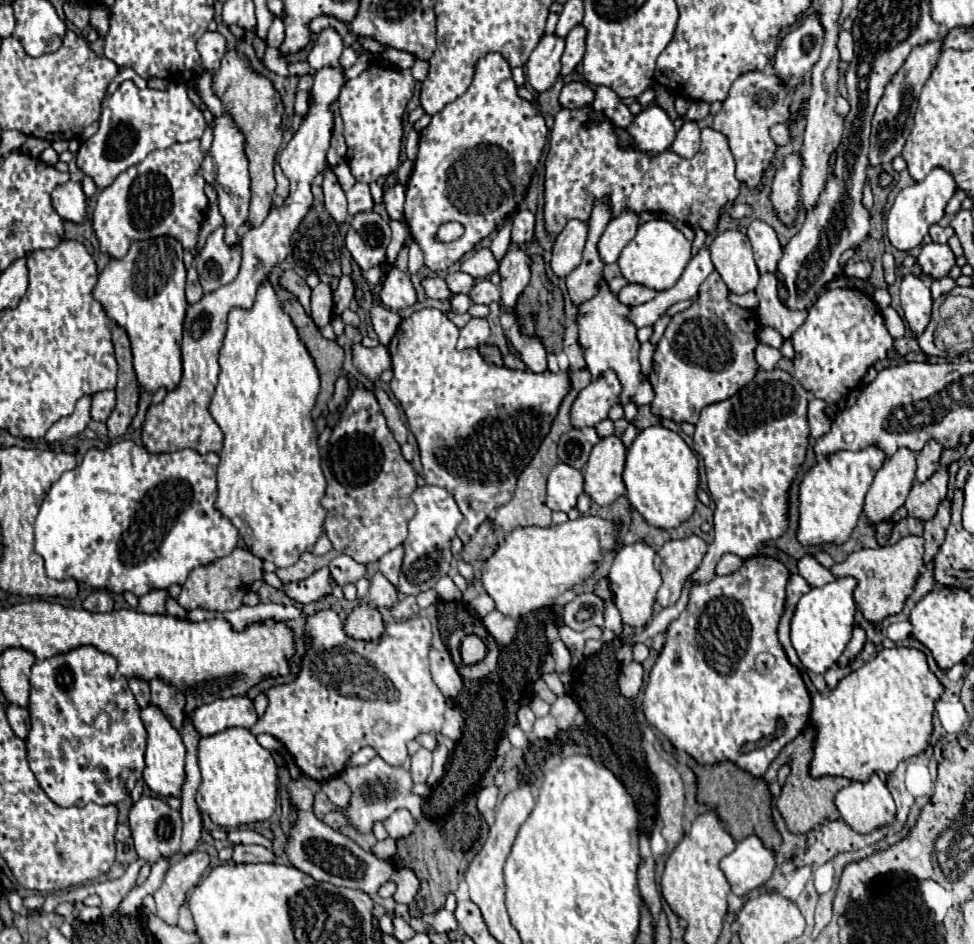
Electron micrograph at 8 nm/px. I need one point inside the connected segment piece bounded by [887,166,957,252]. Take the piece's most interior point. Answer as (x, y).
(916, 207)

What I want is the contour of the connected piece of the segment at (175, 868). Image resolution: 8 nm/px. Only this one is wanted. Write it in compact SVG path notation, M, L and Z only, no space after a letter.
M207 852L185 854L169 866L161 888L153 894L153 898L157 902L157 916L163 922L167 922L171 926L177 924L179 906L185 902L187 892L197 886L199 878L205 874L207 866L209 866Z

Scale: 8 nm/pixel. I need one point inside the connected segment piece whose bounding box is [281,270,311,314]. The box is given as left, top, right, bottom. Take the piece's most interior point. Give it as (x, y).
(290, 280)

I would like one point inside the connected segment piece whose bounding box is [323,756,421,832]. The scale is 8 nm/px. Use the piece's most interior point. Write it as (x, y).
(378, 789)

